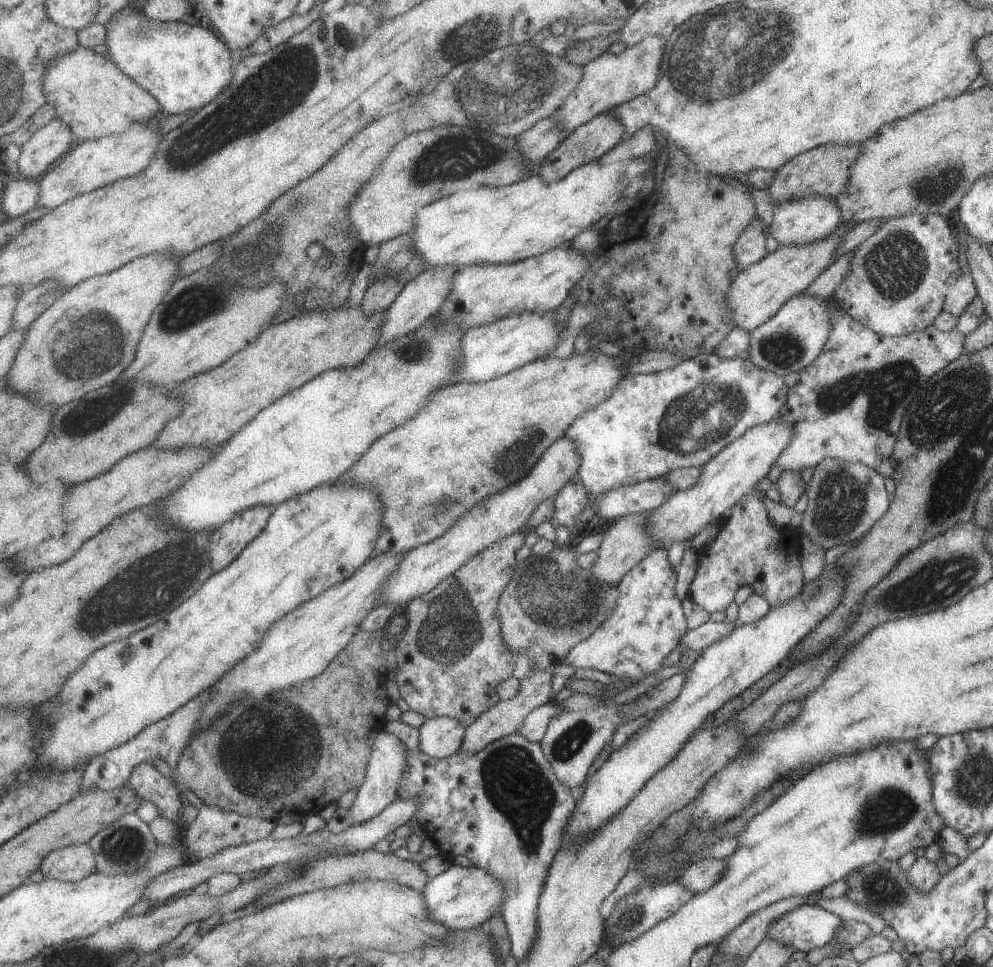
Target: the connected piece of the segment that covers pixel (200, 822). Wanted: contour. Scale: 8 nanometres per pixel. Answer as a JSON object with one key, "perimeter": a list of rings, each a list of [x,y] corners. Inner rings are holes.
{"perimeter":[[[203,805],[198,809],[197,816],[190,822],[181,840],[185,847],[185,854],[189,860],[198,861],[214,855],[227,847],[260,841],[270,836],[275,828],[276,821],[258,819],[255,817],[242,817],[237,813],[230,813]]]}

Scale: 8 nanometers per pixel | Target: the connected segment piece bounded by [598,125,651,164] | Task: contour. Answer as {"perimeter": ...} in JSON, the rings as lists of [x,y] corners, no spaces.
{"perimeter":[[[650,126],[639,127],[629,136],[624,135],[622,141],[604,152],[598,161],[603,164],[629,160],[647,154],[651,148],[651,130]]]}

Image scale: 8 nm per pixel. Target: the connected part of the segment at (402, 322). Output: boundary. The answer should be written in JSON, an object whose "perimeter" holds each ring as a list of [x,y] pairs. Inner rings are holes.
{"perimeter":[[[447,265],[444,267],[427,267],[415,278],[409,279],[393,302],[385,310],[384,323],[380,330],[380,337],[373,349],[385,344],[392,338],[413,332],[427,317],[433,317],[438,312],[441,303],[449,296],[452,288],[453,277],[455,276],[456,266]]]}

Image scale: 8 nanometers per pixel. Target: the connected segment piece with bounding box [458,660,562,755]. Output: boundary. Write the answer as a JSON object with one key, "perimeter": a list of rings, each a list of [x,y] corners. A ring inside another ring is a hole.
{"perimeter":[[[553,660],[544,672],[530,670],[527,678],[519,680],[518,693],[509,700],[499,700],[492,709],[480,714],[469,726],[464,728],[463,738],[458,750],[463,755],[474,755],[490,742],[499,740],[511,733],[517,733],[523,719],[534,709],[553,699],[551,693],[551,674],[562,661]]]}

